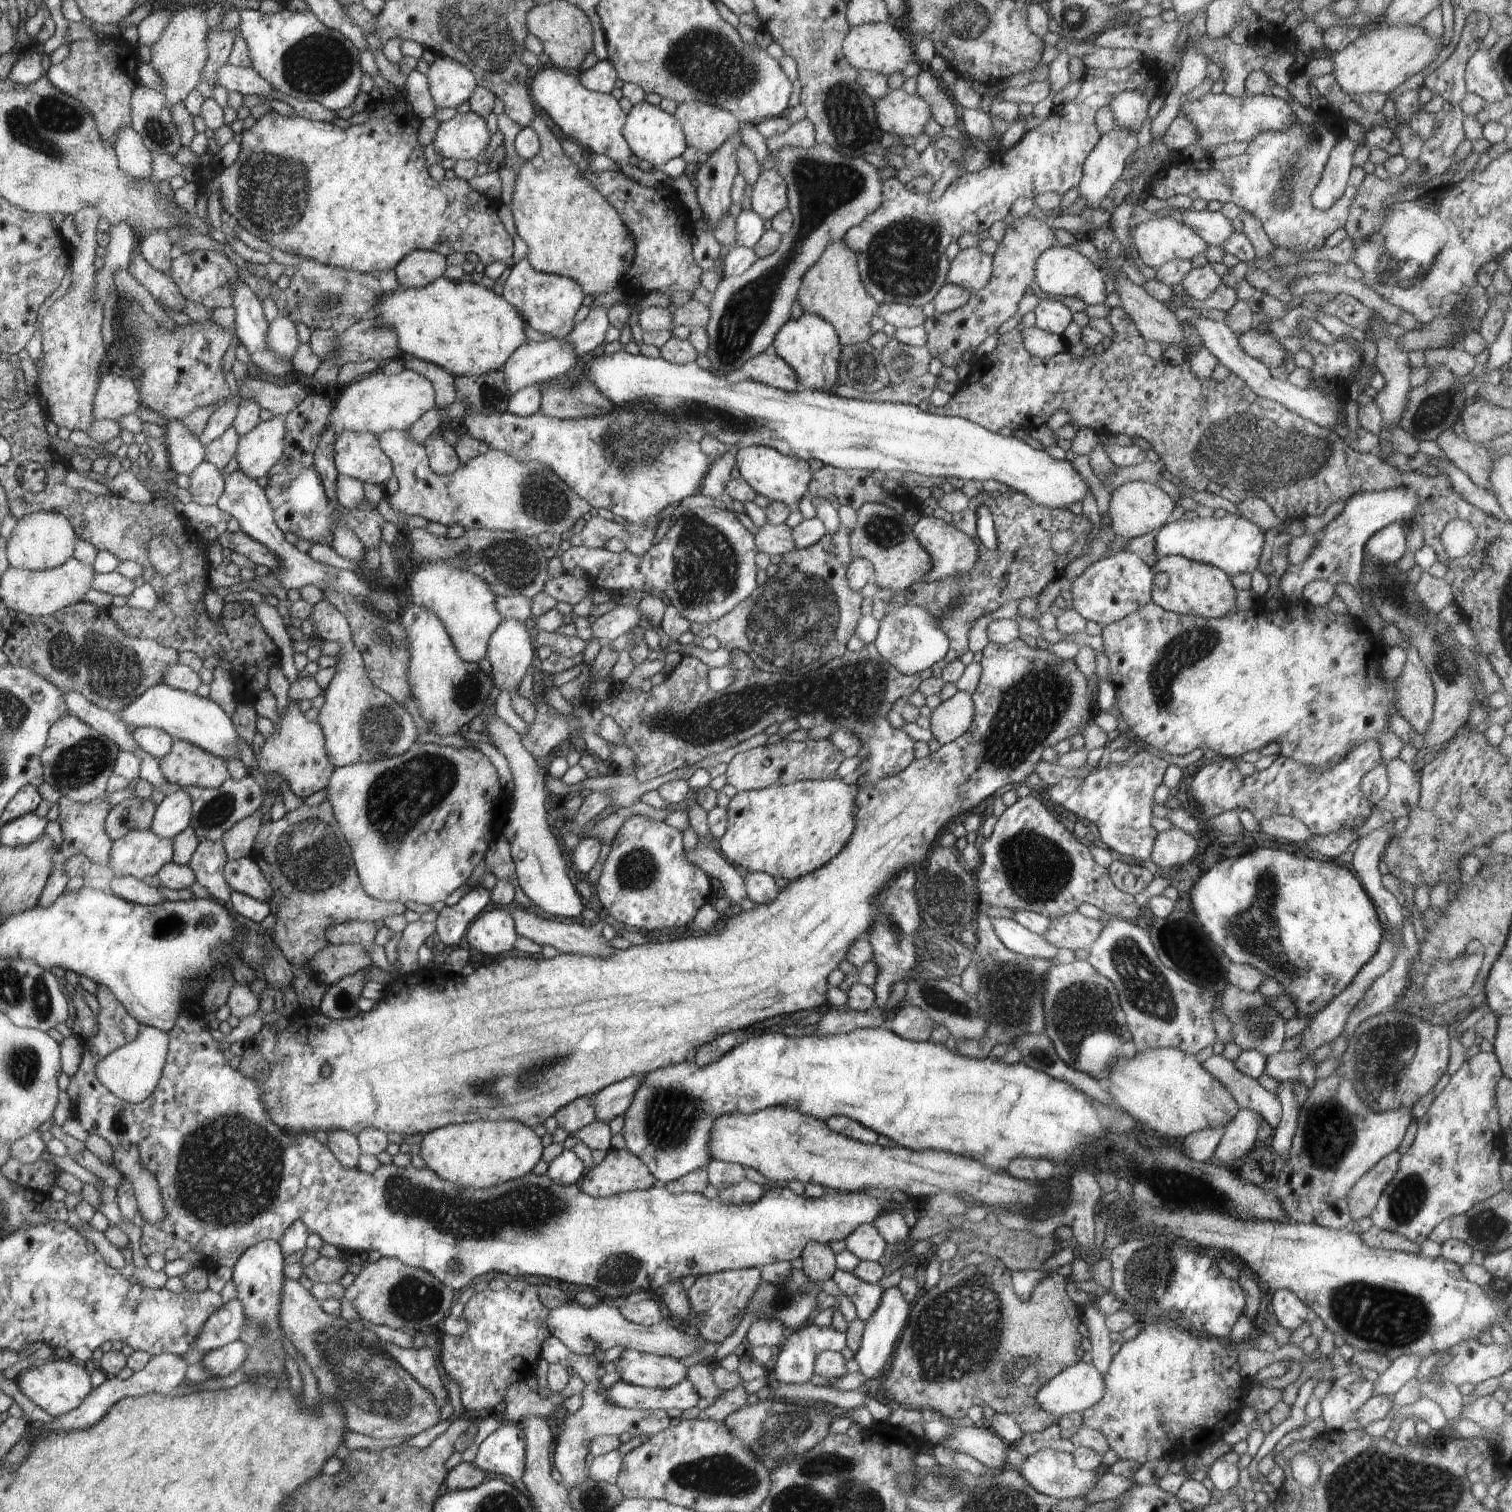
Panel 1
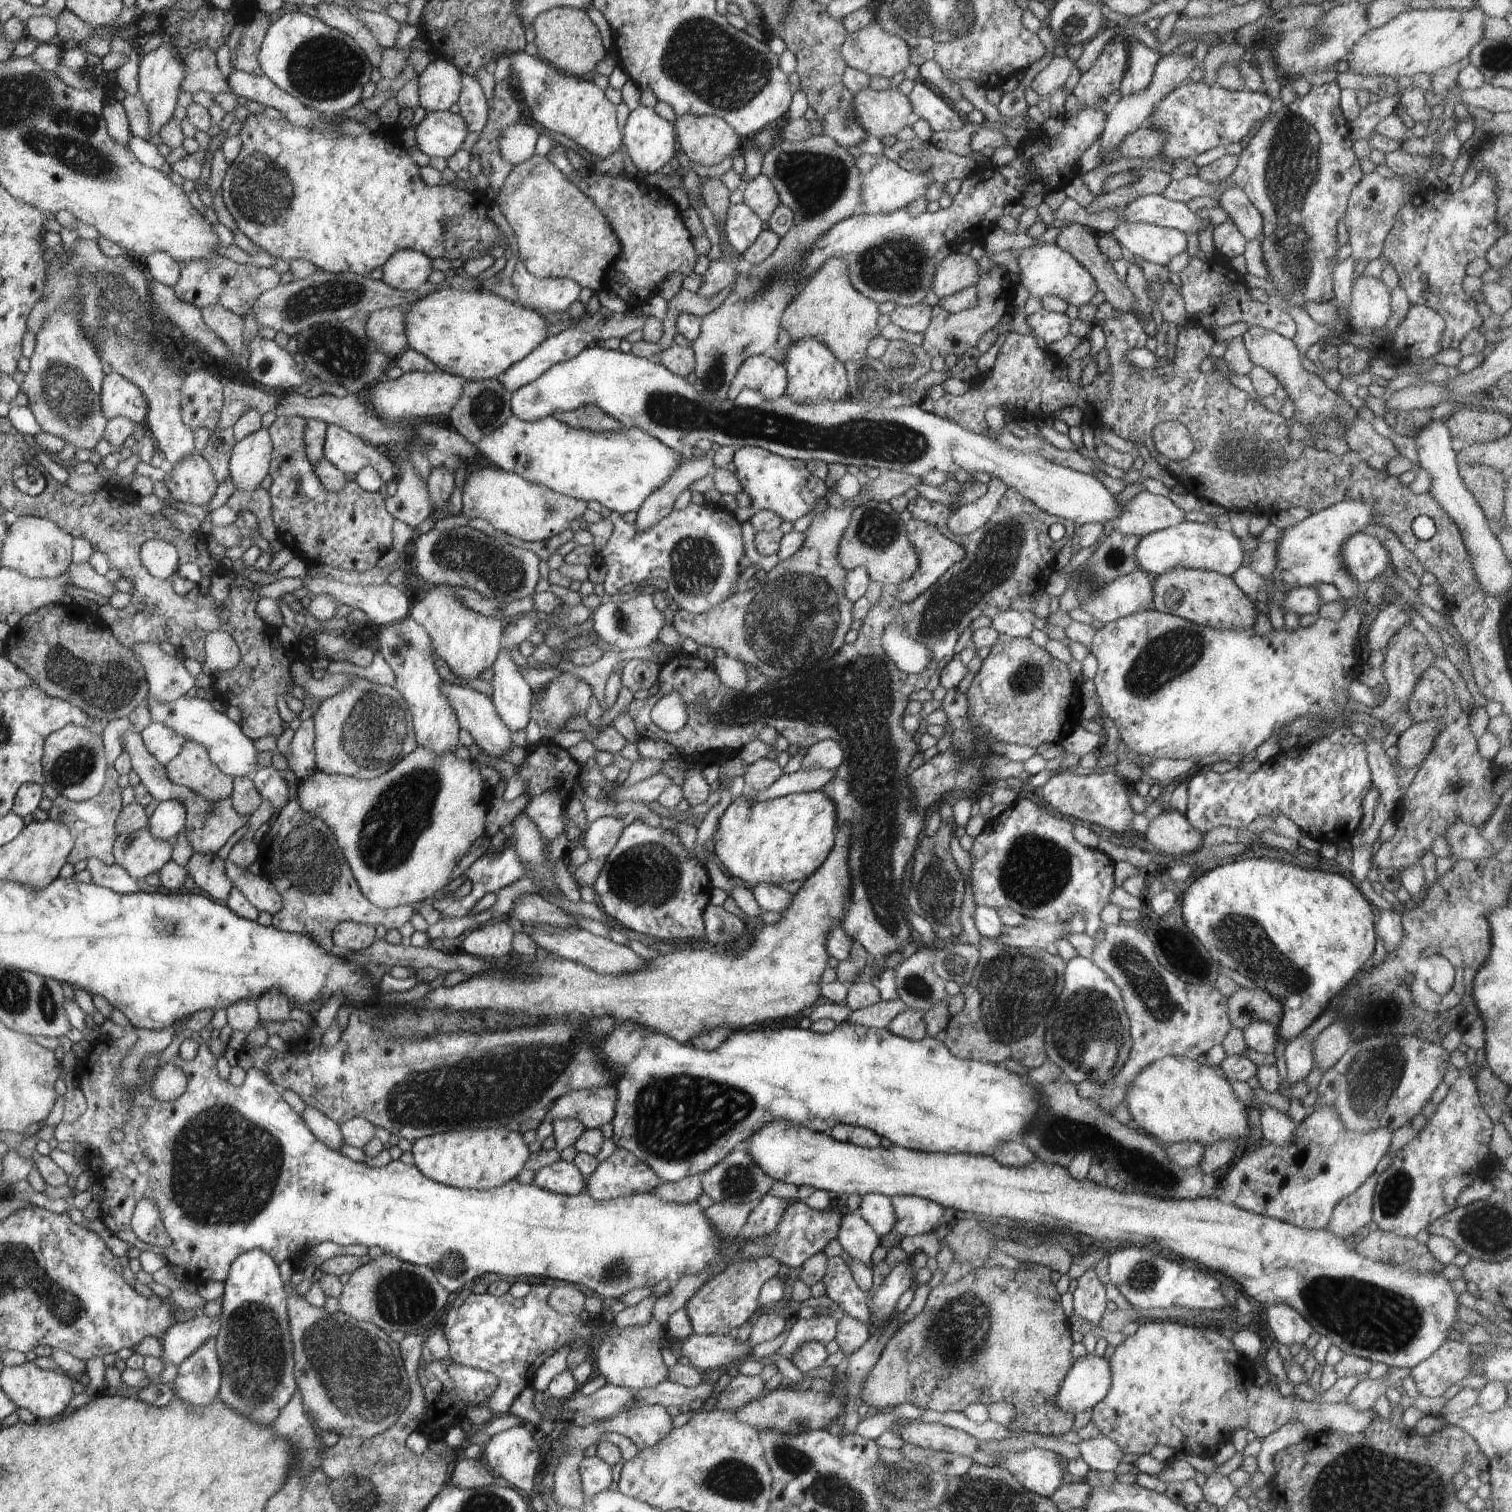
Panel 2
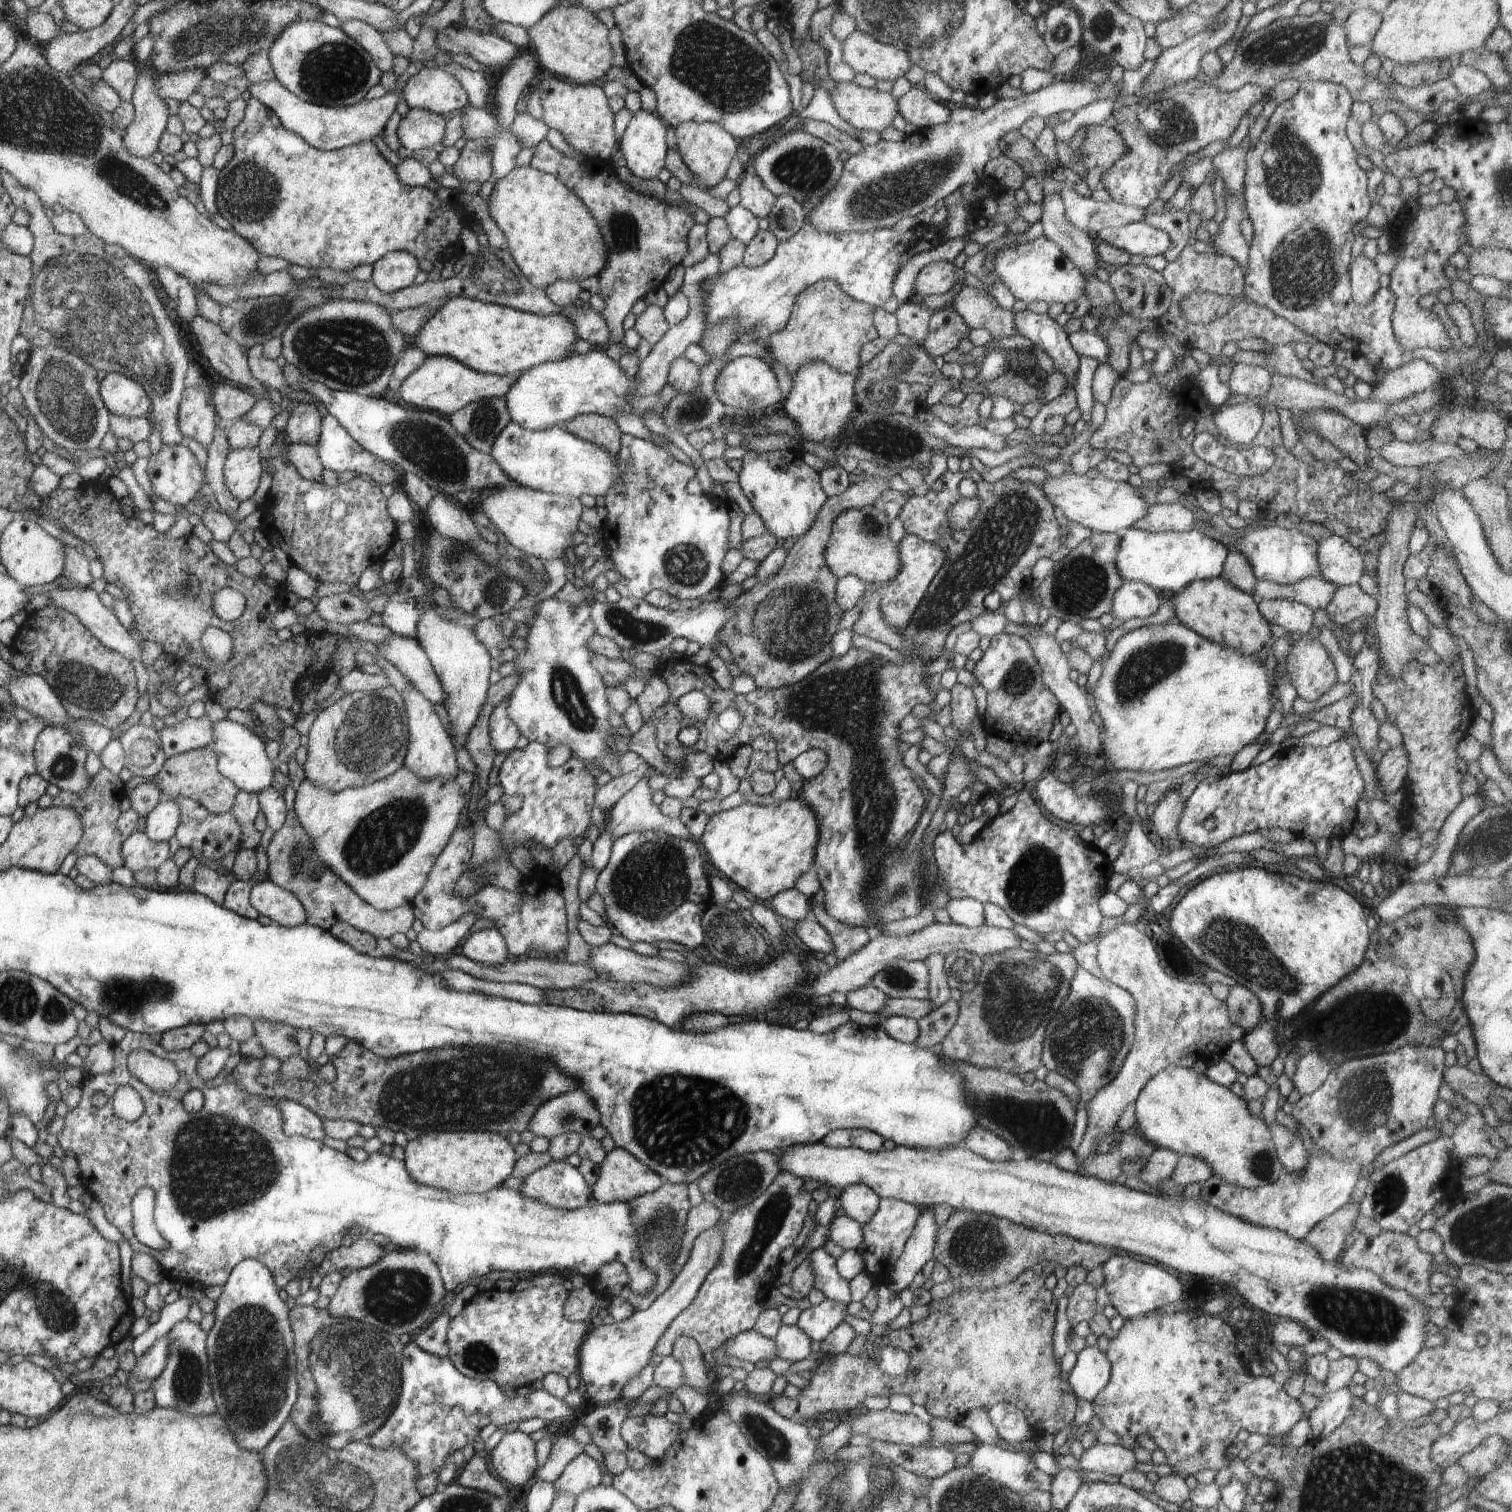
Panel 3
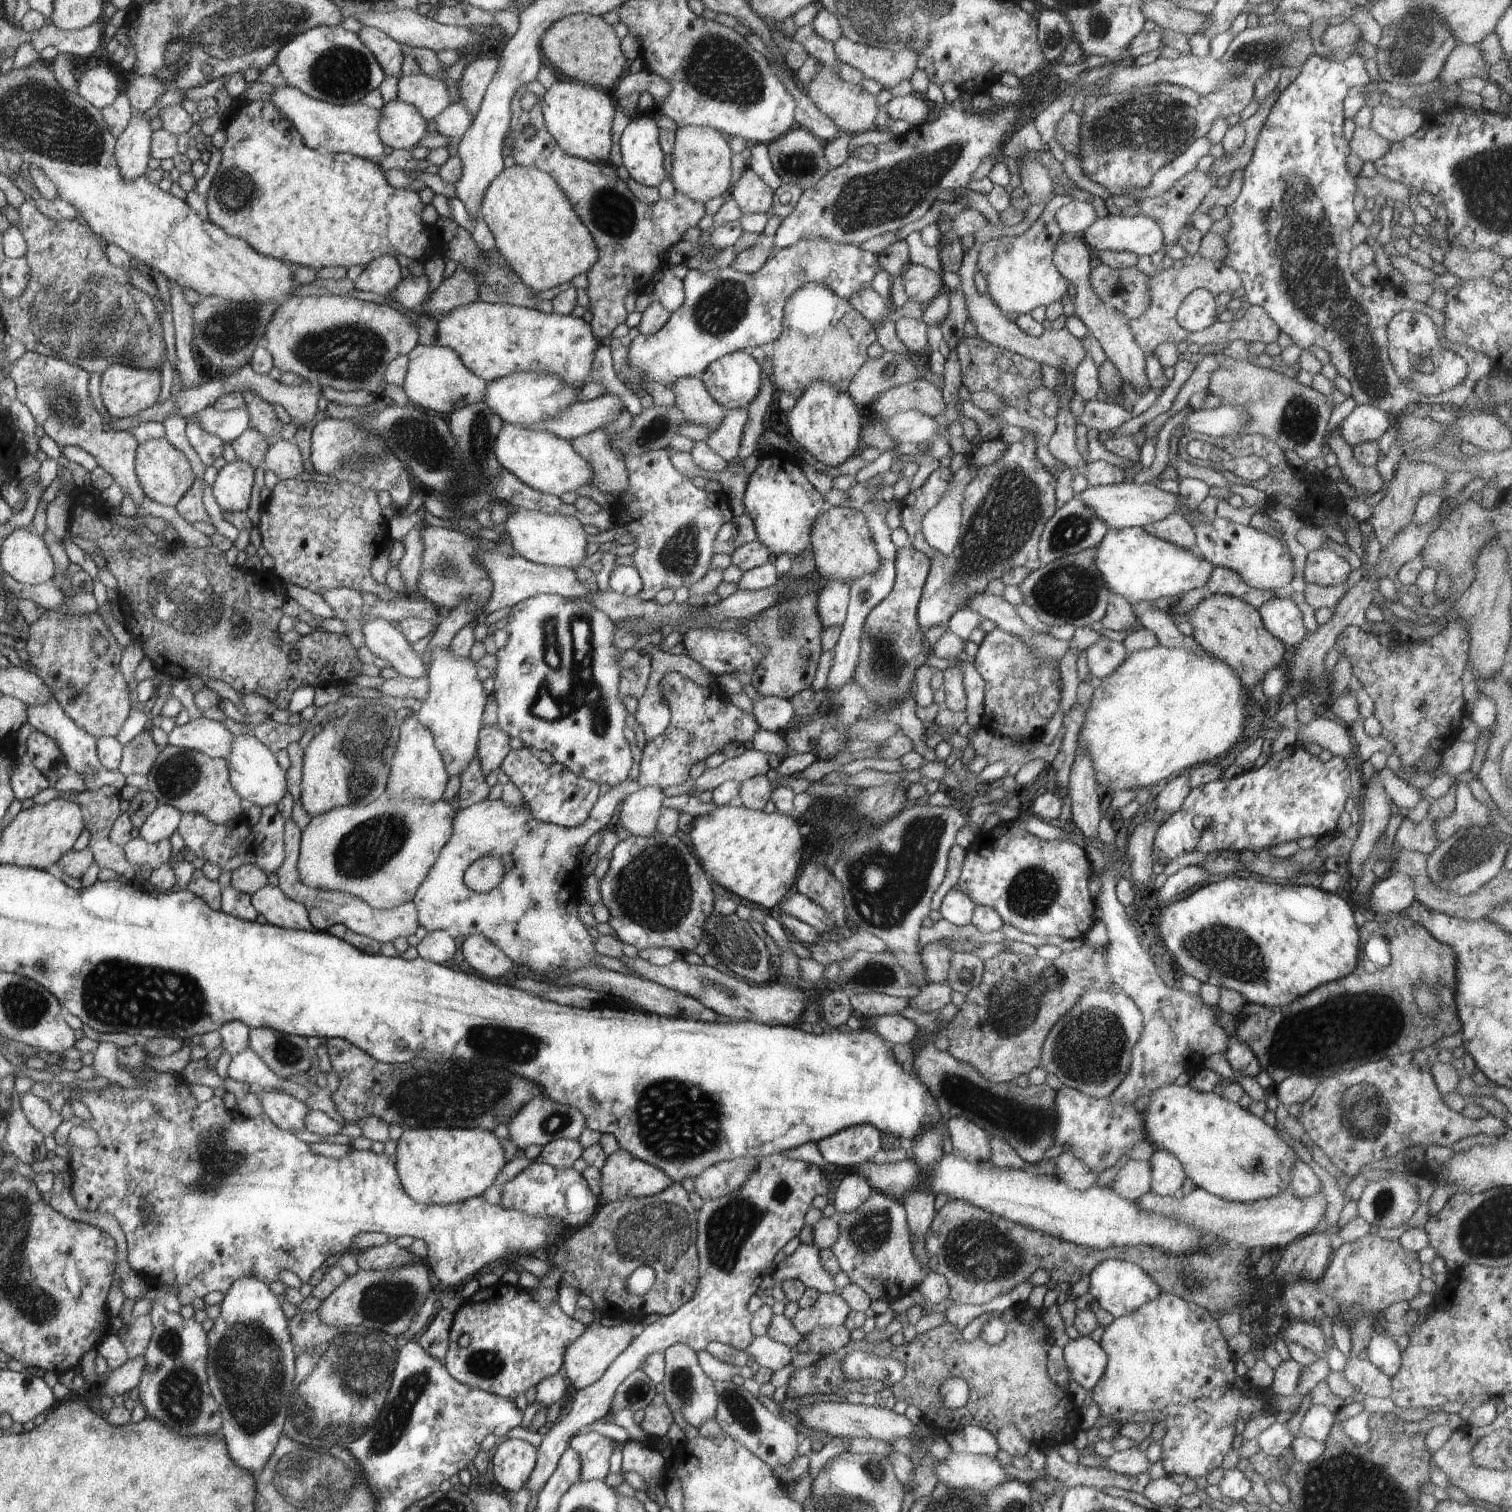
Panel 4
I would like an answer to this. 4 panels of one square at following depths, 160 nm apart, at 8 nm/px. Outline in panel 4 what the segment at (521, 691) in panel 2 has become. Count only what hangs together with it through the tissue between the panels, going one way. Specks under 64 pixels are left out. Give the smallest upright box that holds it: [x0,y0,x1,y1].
[477,726,512,775]

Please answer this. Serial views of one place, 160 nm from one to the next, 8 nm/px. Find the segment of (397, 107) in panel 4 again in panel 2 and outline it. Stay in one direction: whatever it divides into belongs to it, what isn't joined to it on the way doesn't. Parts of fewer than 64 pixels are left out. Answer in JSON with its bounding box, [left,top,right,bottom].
[415,110,469,159]

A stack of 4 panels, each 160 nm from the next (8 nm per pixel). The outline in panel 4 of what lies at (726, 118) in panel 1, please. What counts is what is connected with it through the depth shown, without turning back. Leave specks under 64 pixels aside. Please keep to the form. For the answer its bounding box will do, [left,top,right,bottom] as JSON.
[670,125,733,204]

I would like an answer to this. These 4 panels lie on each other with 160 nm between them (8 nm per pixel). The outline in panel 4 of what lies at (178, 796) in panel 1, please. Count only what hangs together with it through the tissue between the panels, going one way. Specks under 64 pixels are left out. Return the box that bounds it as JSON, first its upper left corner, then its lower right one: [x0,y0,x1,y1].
[140,805,183,843]

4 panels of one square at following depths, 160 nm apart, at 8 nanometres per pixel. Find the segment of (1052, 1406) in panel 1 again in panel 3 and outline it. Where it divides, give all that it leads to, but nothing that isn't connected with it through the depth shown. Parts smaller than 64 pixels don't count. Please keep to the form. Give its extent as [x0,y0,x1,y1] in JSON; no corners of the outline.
[1067,1345,1111,1402]

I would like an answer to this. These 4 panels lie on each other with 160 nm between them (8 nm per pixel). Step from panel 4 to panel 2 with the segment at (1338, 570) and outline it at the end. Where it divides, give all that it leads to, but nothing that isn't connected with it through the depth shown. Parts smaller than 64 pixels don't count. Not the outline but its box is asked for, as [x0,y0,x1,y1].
[1341,532,1390,584]

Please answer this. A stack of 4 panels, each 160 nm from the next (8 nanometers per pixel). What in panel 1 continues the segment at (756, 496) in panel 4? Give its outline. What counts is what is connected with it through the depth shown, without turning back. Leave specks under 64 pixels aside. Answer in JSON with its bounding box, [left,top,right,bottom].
[735,445,813,509]

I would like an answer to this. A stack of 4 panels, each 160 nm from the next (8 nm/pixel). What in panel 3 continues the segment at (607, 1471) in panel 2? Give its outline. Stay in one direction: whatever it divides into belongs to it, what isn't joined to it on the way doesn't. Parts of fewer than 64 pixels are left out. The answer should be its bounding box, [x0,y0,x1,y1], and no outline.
[554,1453,603,1496]

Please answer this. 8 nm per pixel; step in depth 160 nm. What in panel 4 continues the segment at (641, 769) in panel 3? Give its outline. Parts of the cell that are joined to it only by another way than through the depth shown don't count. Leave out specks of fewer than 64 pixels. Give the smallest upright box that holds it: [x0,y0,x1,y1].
[413,783,637,977]

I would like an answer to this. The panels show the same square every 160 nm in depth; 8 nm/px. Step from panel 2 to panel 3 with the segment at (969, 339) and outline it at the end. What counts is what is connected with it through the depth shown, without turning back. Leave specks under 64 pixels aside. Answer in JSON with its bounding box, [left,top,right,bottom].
[920,305,970,358]

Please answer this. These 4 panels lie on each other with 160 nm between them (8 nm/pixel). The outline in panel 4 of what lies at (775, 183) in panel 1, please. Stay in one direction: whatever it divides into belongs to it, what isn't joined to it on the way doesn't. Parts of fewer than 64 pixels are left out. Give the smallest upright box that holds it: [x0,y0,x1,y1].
[729,169,774,215]

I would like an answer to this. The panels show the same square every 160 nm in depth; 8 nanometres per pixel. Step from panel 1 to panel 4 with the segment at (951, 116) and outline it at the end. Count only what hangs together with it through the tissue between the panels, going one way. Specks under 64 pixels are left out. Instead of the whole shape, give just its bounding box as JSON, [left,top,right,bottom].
[884,93,932,127]

